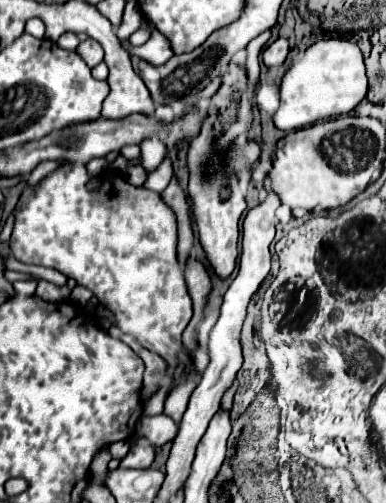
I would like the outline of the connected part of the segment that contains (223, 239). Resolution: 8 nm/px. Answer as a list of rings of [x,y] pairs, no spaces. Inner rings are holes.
[[[230,61],[226,71],[222,73],[222,85],[210,99],[208,111],[202,119],[200,133],[190,139],[188,145],[188,169],[190,169],[190,185],[188,195],[192,201],[194,221],[198,225],[200,243],[206,251],[210,265],[216,275],[228,277],[238,261],[238,221],[246,209],[244,195],[238,187],[238,175],[230,165],[222,165],[228,159],[228,153],[238,137],[246,135],[252,123],[252,105],[248,99],[246,87],[246,69],[244,65]]]

